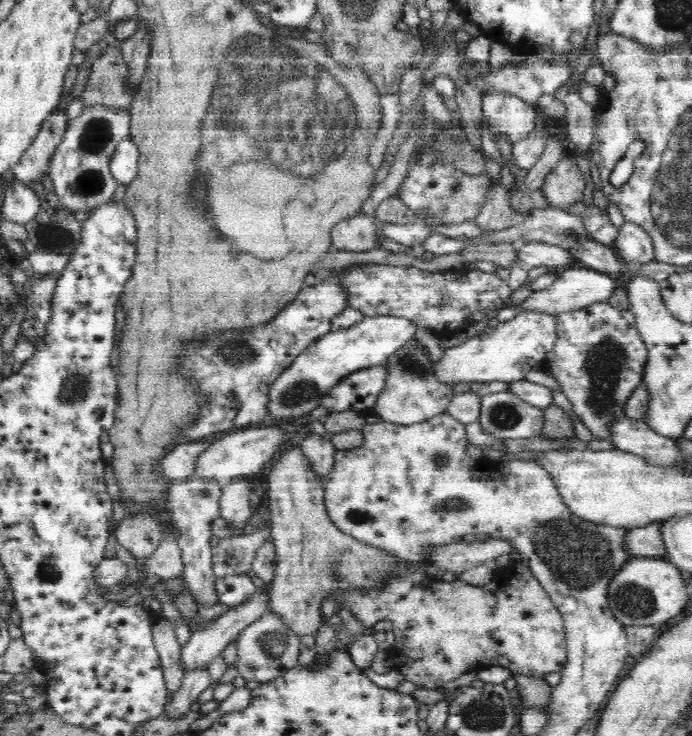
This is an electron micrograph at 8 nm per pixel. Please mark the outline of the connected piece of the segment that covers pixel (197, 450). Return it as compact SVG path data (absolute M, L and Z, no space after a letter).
M211 435L200 440L200 442L192 442L192 444L180 444L180 448L176 448L176 452L172 452L172 456L168 456L168 460L162 460L162 472L171 476L177 481L192 478L196 472L196 460L198 456L212 446L212 442L216 440L216 436Z

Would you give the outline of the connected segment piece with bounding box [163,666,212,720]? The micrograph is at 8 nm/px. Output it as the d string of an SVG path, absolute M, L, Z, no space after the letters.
M196 668L185 674L182 684L167 698L164 716L170 720L180 720L190 712L190 706L198 700L198 696L210 686L212 679L206 668Z

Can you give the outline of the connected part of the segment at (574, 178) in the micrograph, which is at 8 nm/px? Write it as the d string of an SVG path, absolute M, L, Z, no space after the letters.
M569 154L548 172L541 190L550 207L570 211L572 206L578 206L580 200L584 199L586 187L582 171L572 162L572 155Z

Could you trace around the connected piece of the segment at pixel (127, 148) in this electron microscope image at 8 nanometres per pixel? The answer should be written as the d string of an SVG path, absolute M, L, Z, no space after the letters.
M130 138L120 141L111 158L109 171L118 184L130 186L134 182L139 165L139 148Z

